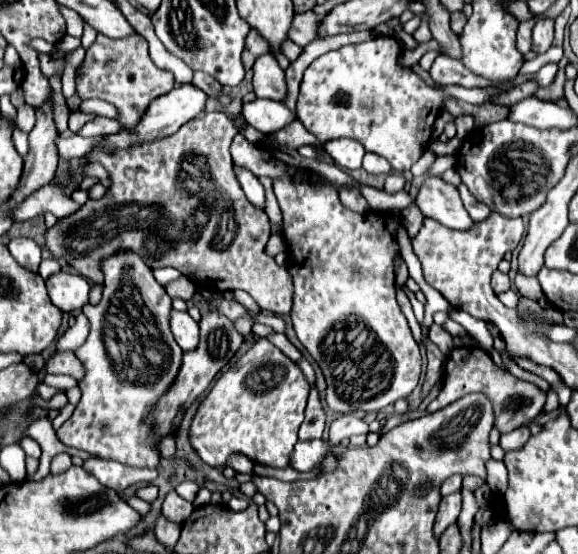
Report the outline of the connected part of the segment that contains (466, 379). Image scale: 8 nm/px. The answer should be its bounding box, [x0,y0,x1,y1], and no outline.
[427,346,545,434]

